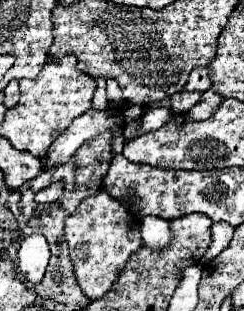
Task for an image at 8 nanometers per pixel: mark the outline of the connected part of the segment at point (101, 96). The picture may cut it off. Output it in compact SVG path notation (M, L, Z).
M97 77L95 83L97 83L97 89L95 89L95 95L93 95L93 107L95 109L105 109L109 105L107 95L105 95L105 79Z

